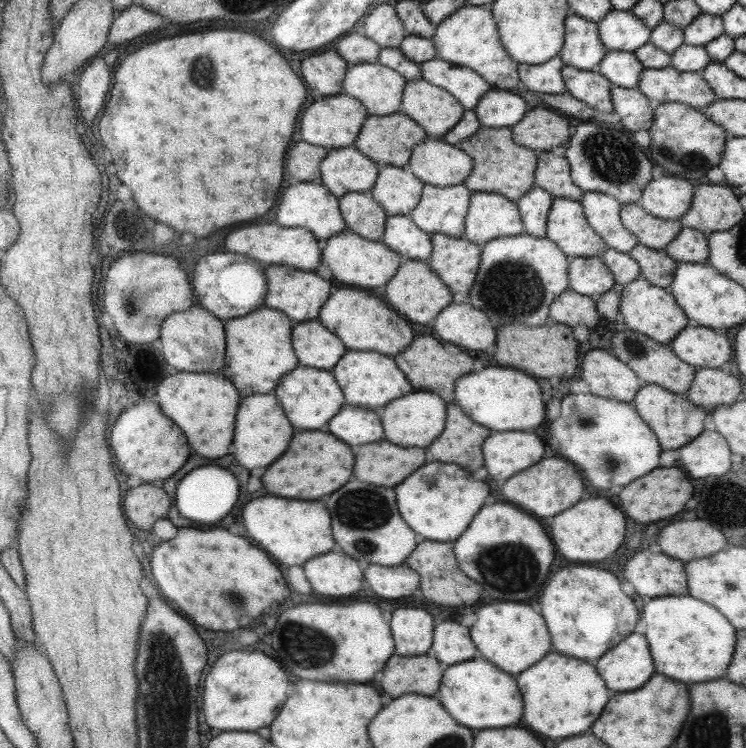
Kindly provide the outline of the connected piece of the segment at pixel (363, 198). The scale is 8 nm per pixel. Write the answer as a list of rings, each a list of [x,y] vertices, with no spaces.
[[[370,192],[365,193],[347,193],[338,198],[338,207],[345,221],[346,228],[353,231],[361,238],[370,241],[379,241],[383,232],[385,218],[387,214],[385,211],[372,199]]]

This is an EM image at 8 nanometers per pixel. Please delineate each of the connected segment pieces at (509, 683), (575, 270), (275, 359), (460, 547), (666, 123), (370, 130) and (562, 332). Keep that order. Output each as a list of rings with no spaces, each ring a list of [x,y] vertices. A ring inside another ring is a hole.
[[[467,660],[449,666],[442,674],[441,686],[433,698],[441,702],[447,714],[467,728],[503,728],[521,720],[521,694],[515,680],[487,660]]]
[[[599,256],[570,259],[567,279],[569,279],[569,289],[594,300],[615,284],[613,275]]]
[[[259,308],[243,318],[227,320],[227,350],[224,354],[224,364],[227,368],[221,368],[219,376],[229,378],[241,396],[249,396],[255,392],[267,394],[277,386],[283,374],[291,372],[298,365],[297,357],[291,348],[291,328],[291,320],[279,310],[271,308]]]
[[[505,502],[481,506],[467,530],[451,546],[459,570],[475,580],[487,596],[495,600],[531,598],[539,588],[543,588],[555,556],[555,548],[545,528],[527,512]]]
[[[680,103],[654,104],[653,123],[647,131],[650,143],[646,154],[652,164],[685,180],[701,178],[707,170],[718,166],[727,139],[721,126],[708,120],[700,111]]]
[[[395,112],[383,116],[368,115],[353,145],[379,166],[393,165],[406,168],[413,146],[426,138],[426,132],[411,117]]]
[[[509,324],[497,330],[497,352],[495,360],[501,366],[511,366],[519,370],[527,370],[527,374],[551,378],[565,376],[571,378],[577,370],[578,342],[573,338],[570,326],[564,324],[545,324],[545,326],[525,326],[525,324]]]

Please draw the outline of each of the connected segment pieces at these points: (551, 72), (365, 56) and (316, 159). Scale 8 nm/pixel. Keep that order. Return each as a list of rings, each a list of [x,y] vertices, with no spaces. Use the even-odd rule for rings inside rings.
[[[558,55],[539,65],[518,64],[518,77],[527,90],[543,94],[565,94],[566,86],[561,76],[563,62]]]
[[[348,34],[335,46],[335,52],[350,65],[376,63],[381,48],[361,34]]]
[[[297,142],[289,152],[285,160],[285,168],[293,178],[299,180],[311,180],[320,183],[319,164],[326,155],[327,149],[322,146],[311,146],[307,142]]]

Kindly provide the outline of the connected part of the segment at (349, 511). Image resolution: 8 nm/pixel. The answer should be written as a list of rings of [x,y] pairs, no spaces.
[[[349,480],[339,490],[329,494],[325,506],[331,514],[331,532],[336,549],[355,559],[362,571],[372,564],[401,565],[419,541],[397,512],[393,488],[369,486],[359,480]]]

